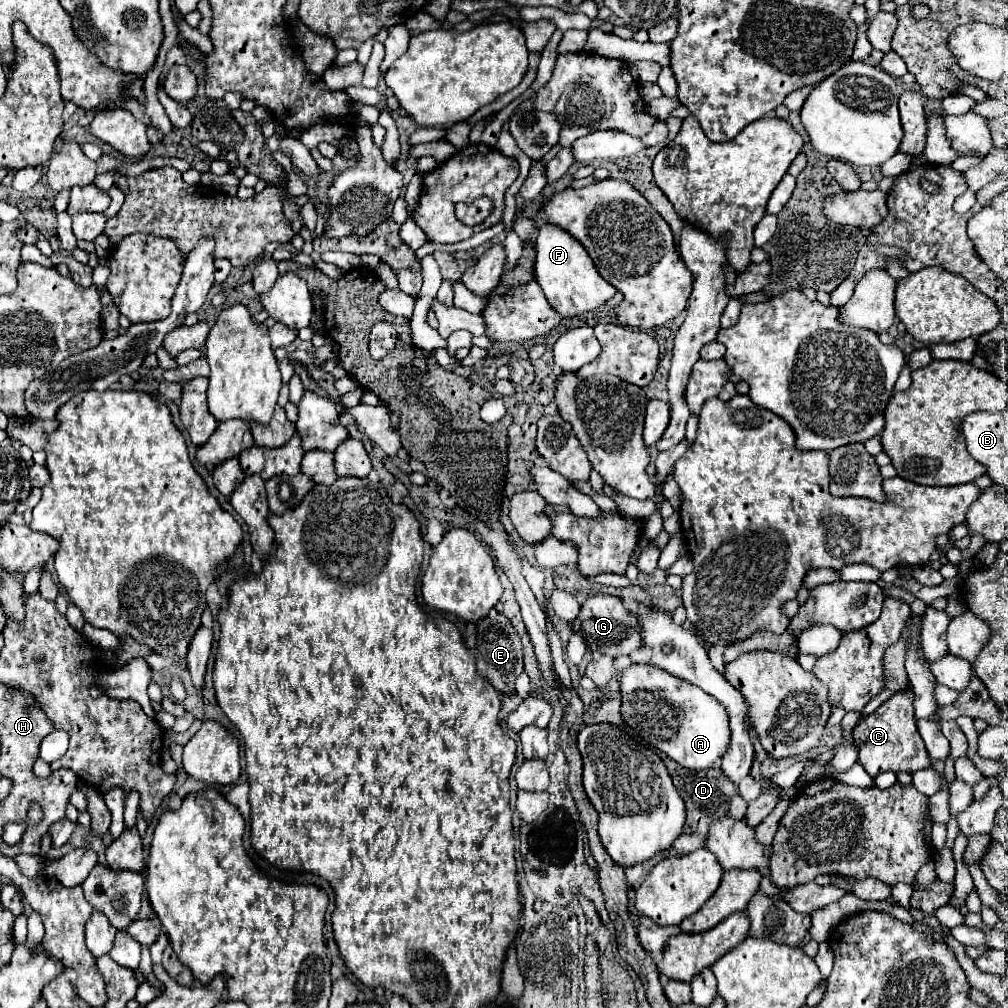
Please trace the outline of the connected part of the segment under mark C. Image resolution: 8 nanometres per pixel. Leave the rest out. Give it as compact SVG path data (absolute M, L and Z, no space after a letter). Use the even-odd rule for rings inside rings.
M911 688L897 692L891 700L881 704L873 714L859 720L853 730L853 740L859 750L859 764L871 774L883 774L887 770L893 772L917 772L931 766L927 750L923 750L923 740L915 730L915 716L913 716L913 700Z

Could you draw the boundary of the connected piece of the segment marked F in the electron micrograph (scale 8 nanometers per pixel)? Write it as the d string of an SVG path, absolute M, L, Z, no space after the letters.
M543 224L539 228L535 248L537 248L535 280L543 288L553 310L557 310L562 317L573 317L583 314L583 312L589 312L589 310L597 310L617 292L611 284L607 284L599 276L587 250L579 244L579 240L575 240L571 234L567 234L567 230L559 228L559 226Z

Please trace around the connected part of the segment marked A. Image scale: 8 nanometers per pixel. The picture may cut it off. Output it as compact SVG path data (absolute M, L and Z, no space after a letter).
M631 664L619 672L617 680L623 722L651 746L689 770L705 770L723 756L729 744L729 716L715 698L649 664Z

